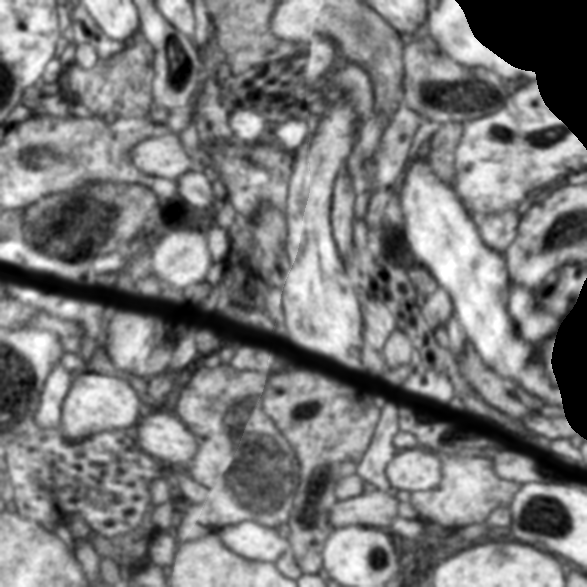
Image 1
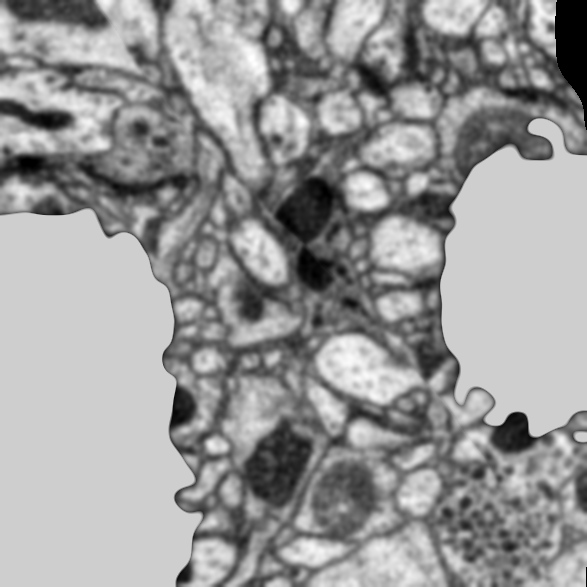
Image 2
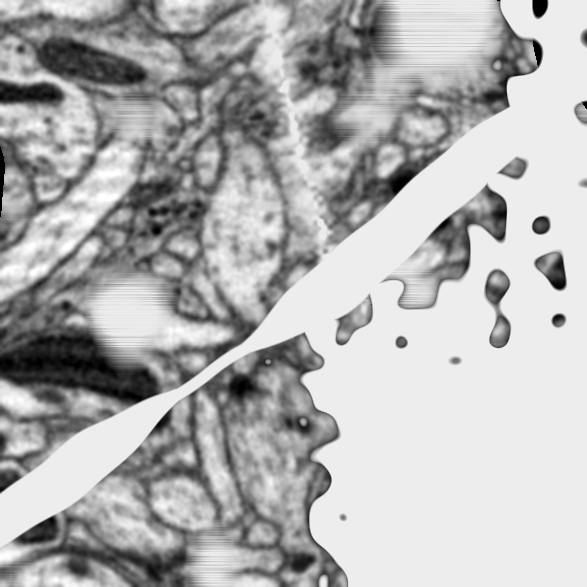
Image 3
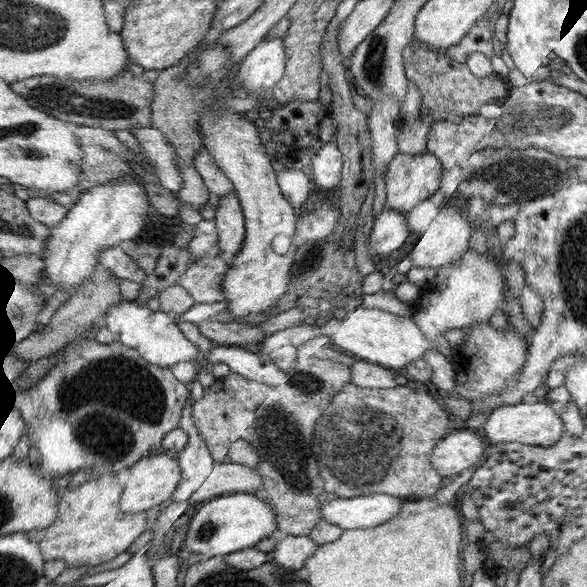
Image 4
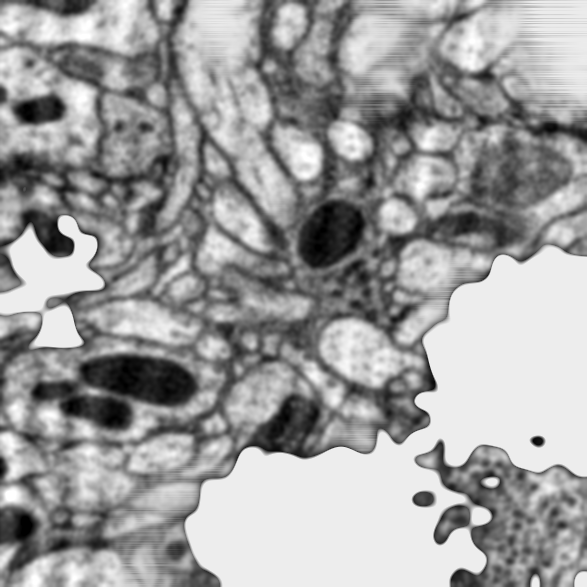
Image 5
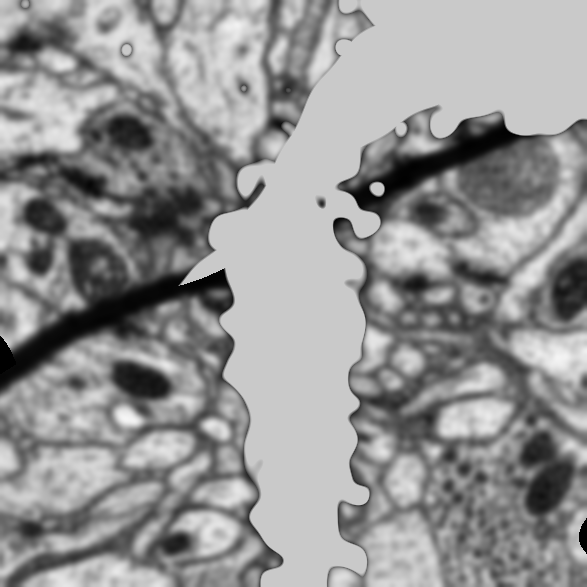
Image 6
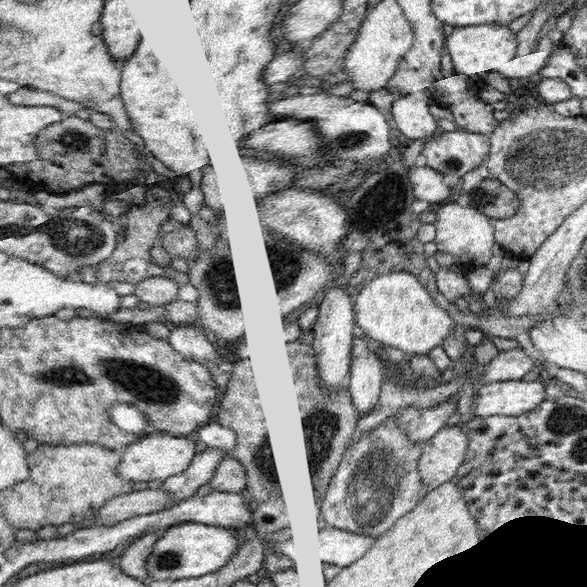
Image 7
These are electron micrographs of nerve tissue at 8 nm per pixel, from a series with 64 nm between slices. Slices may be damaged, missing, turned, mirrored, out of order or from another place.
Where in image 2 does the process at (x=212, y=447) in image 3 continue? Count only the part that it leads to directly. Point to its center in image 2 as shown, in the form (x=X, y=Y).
(x=212, y=472)

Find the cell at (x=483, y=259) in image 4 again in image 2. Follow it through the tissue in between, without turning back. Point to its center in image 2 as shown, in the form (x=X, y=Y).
(x=393, y=306)

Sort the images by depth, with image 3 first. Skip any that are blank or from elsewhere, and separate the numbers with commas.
3, 1, 4, 5, 2, 7, 6

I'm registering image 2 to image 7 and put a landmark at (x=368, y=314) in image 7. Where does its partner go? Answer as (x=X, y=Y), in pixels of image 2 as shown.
(x=325, y=368)

